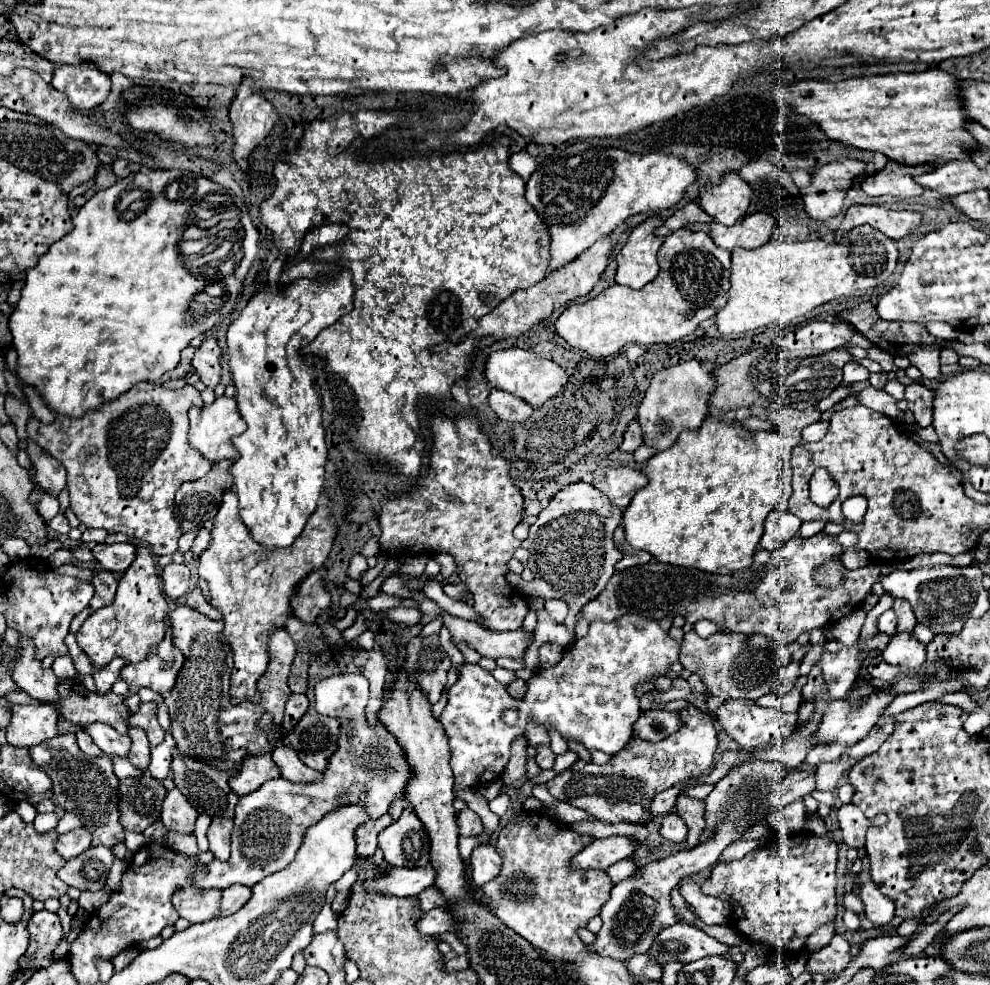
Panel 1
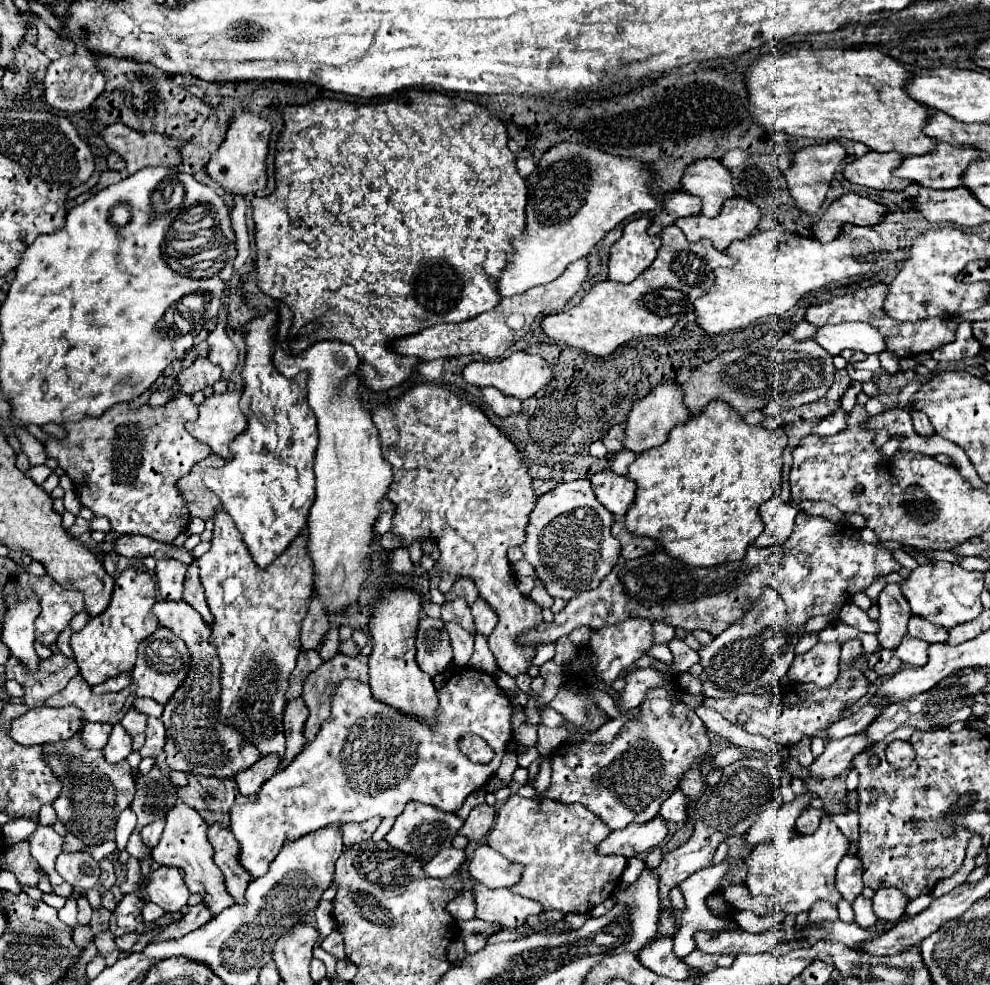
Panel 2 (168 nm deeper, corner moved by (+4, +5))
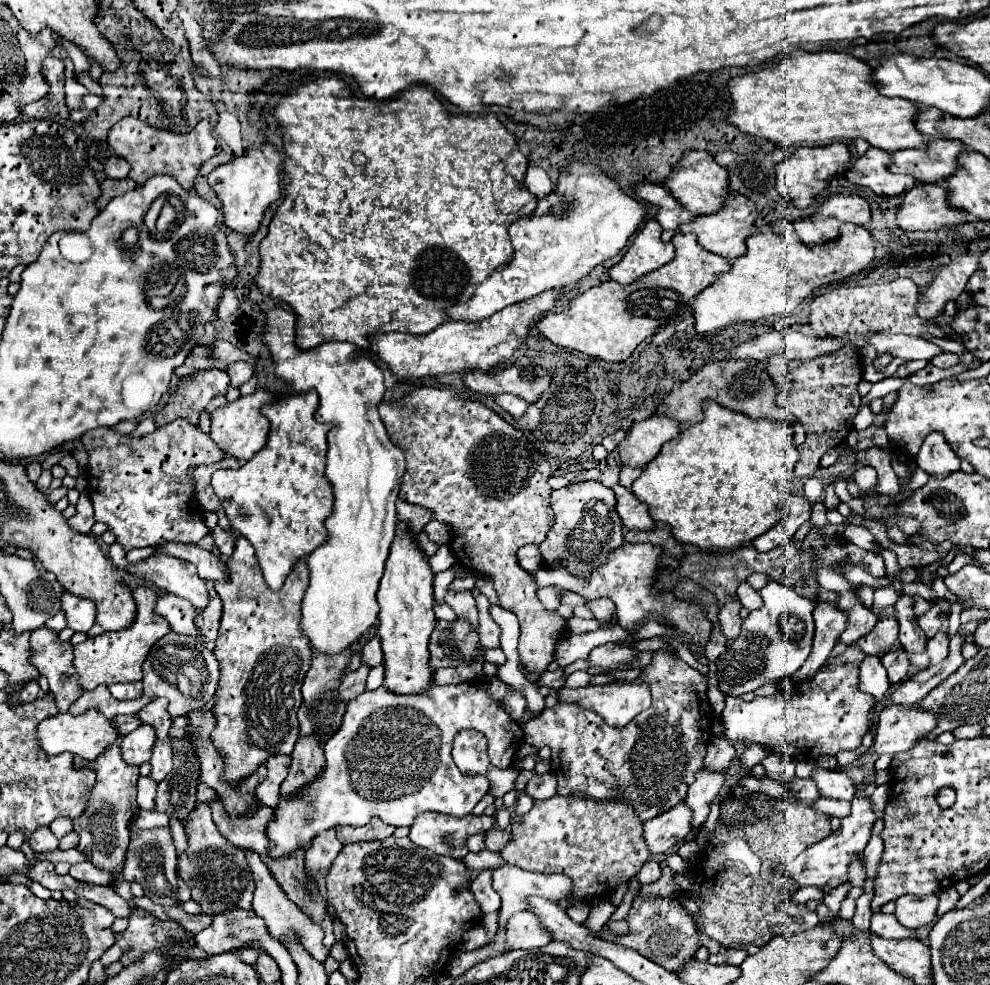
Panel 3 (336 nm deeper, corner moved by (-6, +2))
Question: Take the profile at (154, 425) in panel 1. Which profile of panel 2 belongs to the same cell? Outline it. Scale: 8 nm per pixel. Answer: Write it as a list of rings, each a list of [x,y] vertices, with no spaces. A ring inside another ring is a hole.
[[[179,395],[173,401],[153,409],[143,405],[137,411],[129,409],[129,403],[121,403],[105,411],[101,417],[85,417],[81,423],[65,423],[69,435],[63,441],[49,437],[45,445],[47,455],[59,461],[69,479],[75,485],[75,493],[81,505],[89,507],[95,515],[107,517],[111,531],[117,535],[147,535],[155,541],[173,543],[179,533],[189,525],[189,511],[185,497],[181,495],[177,481],[191,471],[191,467],[205,459],[211,449],[187,433],[185,425],[197,419],[197,407],[189,395]]]

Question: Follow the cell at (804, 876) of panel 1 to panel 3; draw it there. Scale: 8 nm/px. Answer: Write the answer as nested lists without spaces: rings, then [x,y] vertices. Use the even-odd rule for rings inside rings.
[[[853,798],[851,800],[851,814],[843,820],[839,830],[831,832],[821,842],[817,842],[817,844],[809,846],[807,850],[803,850],[793,862],[779,864],[775,868],[775,872],[791,876],[799,886],[819,886],[819,888],[827,886],[833,878],[847,878],[851,862],[855,858],[859,858],[859,854],[863,852],[865,844],[871,838],[873,822],[875,822],[875,814],[871,812],[869,798]]]

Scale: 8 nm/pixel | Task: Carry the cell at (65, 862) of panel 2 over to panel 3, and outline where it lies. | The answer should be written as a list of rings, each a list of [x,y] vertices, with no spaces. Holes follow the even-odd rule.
[[[87,860],[87,862],[81,862],[81,864],[75,864],[69,874],[71,874],[75,880],[91,882],[91,884],[99,884],[99,886],[109,886],[109,884],[113,882],[111,872],[103,872],[103,870],[95,868],[89,860]]]

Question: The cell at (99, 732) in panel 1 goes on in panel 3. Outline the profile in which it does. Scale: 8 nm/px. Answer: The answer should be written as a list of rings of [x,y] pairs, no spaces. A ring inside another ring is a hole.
[[[139,726],[131,734],[121,738],[121,756],[127,764],[143,764],[151,758],[151,748],[155,744],[155,732],[151,726]]]

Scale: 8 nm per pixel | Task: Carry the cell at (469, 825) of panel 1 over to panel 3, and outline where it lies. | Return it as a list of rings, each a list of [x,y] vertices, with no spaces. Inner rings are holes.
[[[491,828],[487,830],[485,834],[485,848],[487,850],[493,850],[493,852],[499,852],[507,840],[511,840],[511,834],[507,830],[499,830],[499,828]]]

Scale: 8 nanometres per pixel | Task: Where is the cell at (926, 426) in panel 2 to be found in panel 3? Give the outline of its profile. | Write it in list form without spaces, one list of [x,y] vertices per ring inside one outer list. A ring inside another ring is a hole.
[[[931,432],[925,438],[915,460],[921,470],[933,476],[949,476],[951,472],[959,470],[959,462],[961,462],[961,458],[953,452],[953,448],[939,432]]]

